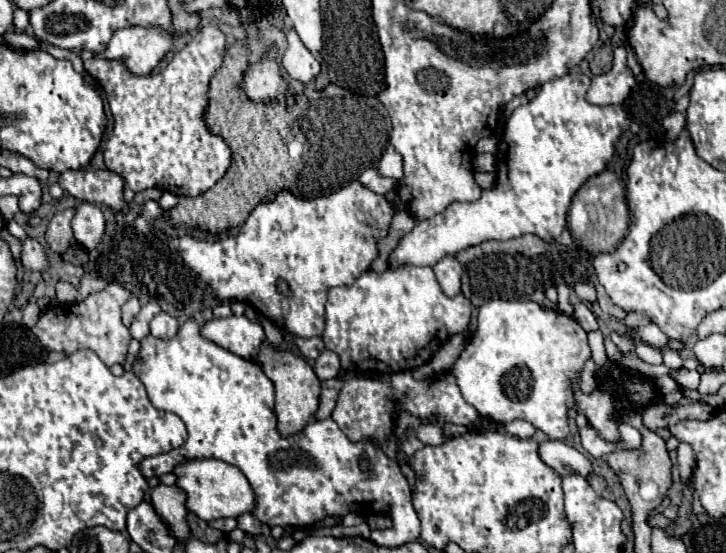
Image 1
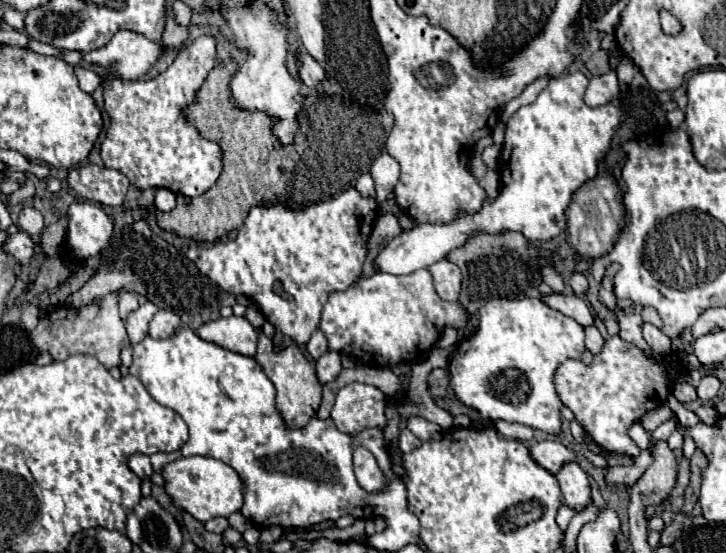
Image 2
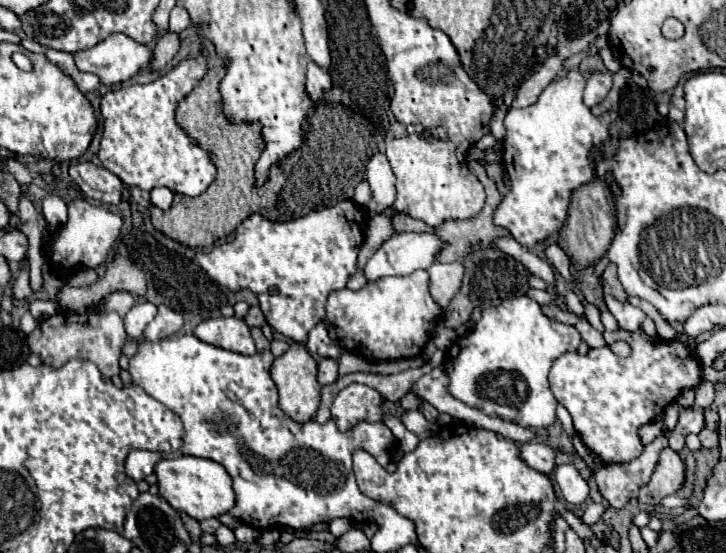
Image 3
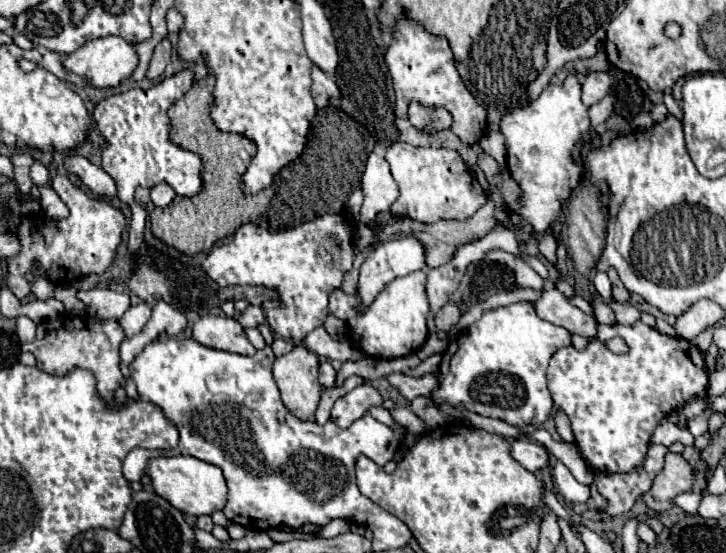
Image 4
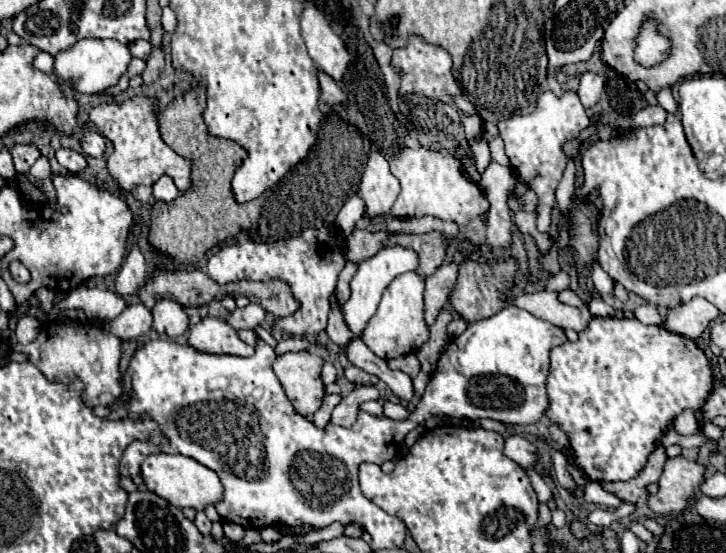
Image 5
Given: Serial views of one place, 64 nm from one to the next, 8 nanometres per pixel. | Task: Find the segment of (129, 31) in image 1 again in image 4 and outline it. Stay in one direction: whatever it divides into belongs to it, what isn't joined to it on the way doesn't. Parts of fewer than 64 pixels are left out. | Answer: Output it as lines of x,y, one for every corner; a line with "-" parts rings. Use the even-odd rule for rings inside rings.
106,36
106,38
96,38
86,42
82,48
78,48
72,54
64,56
64,66
80,76
86,76
90,86
94,88
114,88
118,86
122,80
130,78
132,72
138,66
138,54
134,44
126,42
120,36

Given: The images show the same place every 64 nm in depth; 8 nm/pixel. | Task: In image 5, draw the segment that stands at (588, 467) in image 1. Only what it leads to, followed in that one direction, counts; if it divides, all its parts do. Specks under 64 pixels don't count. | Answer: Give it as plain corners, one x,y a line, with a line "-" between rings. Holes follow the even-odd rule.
510,434
506,436
506,444
504,444
504,454
508,458
512,458
516,464
520,464
522,468
528,468
532,470
538,462
538,450
532,442
528,442
526,438
522,436
516,436
516,434

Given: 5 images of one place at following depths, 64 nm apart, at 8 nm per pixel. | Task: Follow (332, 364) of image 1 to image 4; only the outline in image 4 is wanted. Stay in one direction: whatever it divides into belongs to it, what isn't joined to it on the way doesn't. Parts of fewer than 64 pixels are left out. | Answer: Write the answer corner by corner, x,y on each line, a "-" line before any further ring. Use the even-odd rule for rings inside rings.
324,360
324,362
320,364
318,382
320,382
322,386
332,386
332,384
336,382
336,370
334,370
334,366
332,366
328,360

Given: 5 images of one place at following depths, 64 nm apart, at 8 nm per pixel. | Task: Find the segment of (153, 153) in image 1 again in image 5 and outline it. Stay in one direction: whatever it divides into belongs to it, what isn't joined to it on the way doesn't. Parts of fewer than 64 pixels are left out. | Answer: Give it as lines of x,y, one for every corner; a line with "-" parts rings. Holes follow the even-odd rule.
134,96
134,98
128,98
128,100
122,100
120,104
116,102
104,102
96,108
92,108
90,112
90,120
98,126
98,130
114,144
112,152
108,154
106,158
106,168
108,168
108,174
114,178
114,182
118,184
120,192
122,194
130,194
132,188
144,184
144,186
152,186
160,176
170,176
178,188
180,194
188,192
192,188
192,162
180,154
176,154
160,136
160,128
158,128
158,106
152,98
148,96

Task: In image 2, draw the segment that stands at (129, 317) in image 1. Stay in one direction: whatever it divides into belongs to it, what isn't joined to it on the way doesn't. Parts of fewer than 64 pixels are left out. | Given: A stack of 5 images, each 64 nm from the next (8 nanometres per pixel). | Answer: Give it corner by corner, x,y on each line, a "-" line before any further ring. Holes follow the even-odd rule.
122,292
122,294
120,294
120,318
122,318
124,322
126,322
126,318
128,318
128,314
134,312
138,306
140,306
140,304
138,304
138,300
136,300
134,294
130,294
130,292

